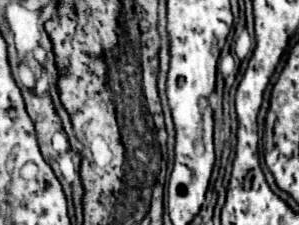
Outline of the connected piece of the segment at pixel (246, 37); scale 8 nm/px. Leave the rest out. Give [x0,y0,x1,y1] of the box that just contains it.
[234,30,254,60]

